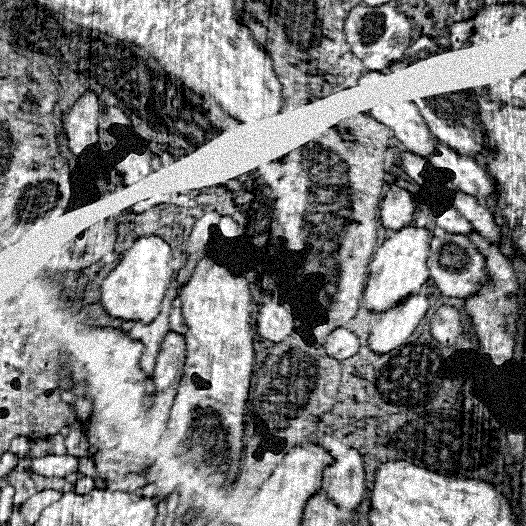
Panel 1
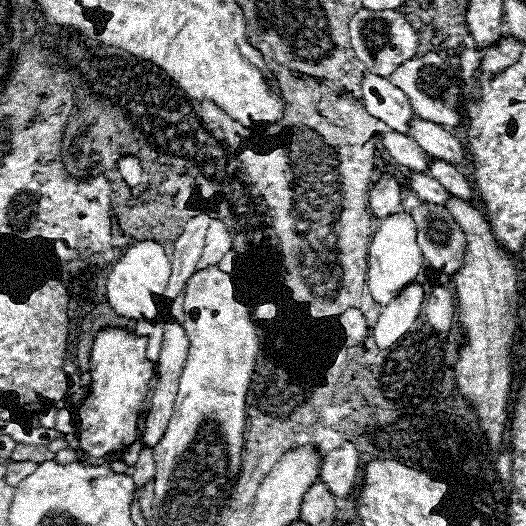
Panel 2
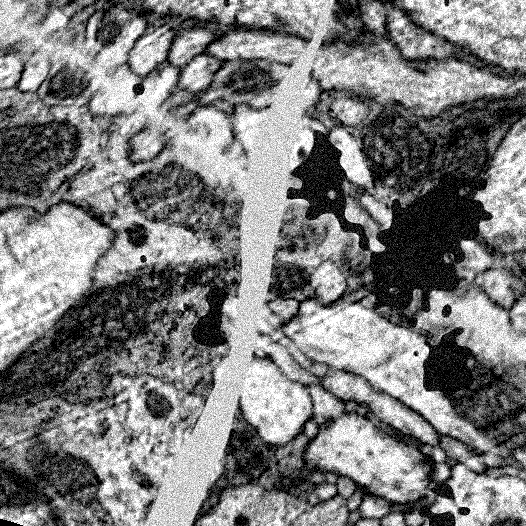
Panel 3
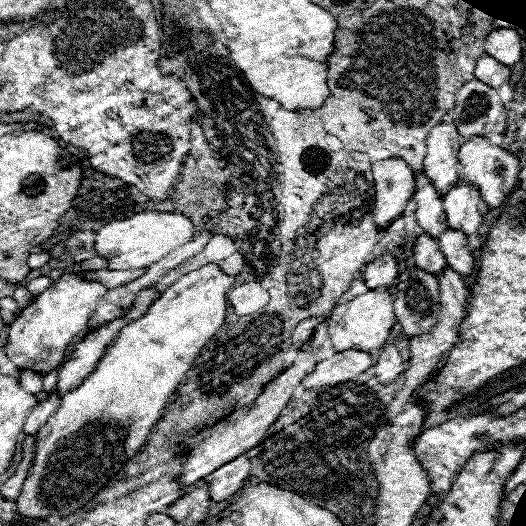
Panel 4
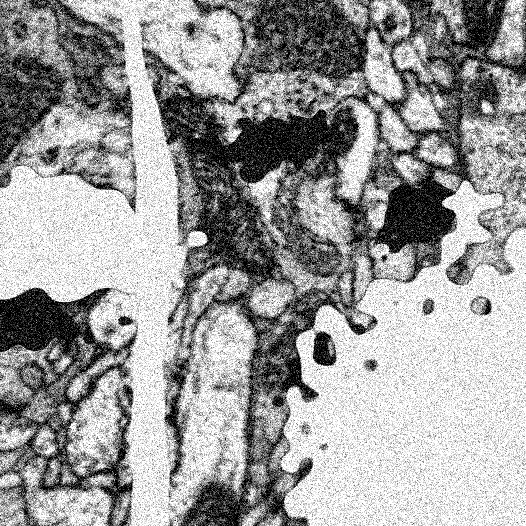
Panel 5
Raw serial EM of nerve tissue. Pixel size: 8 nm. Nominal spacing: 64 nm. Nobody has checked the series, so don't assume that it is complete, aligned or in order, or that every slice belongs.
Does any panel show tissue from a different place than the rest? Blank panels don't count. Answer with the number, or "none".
none

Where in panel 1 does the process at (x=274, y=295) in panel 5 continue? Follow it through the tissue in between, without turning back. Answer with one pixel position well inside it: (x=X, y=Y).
(x=275, y=323)

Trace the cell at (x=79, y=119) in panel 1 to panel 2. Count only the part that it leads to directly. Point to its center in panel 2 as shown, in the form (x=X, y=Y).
(x=130, y=168)

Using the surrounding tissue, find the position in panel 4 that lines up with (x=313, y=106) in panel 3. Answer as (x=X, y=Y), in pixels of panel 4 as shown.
(x=403, y=338)

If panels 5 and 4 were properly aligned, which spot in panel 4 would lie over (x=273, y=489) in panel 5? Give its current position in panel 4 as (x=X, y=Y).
(x=161, y=472)

